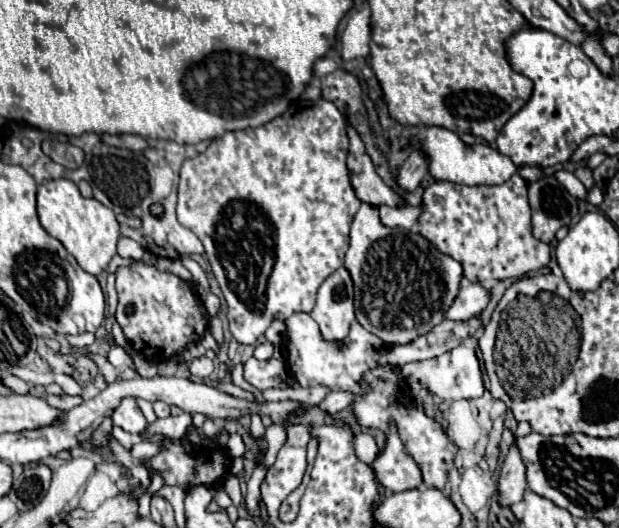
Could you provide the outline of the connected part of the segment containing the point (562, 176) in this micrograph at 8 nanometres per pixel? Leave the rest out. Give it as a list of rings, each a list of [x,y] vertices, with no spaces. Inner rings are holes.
[[[558,170],[552,174],[572,196],[584,200],[586,198],[586,188],[582,186],[582,182],[576,178],[576,176],[568,176],[568,170]]]

